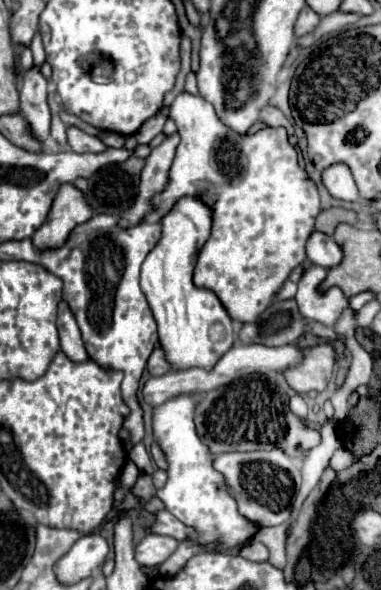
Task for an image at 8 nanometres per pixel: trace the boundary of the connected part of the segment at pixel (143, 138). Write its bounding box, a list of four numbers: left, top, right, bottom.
[136,113,167,144]

